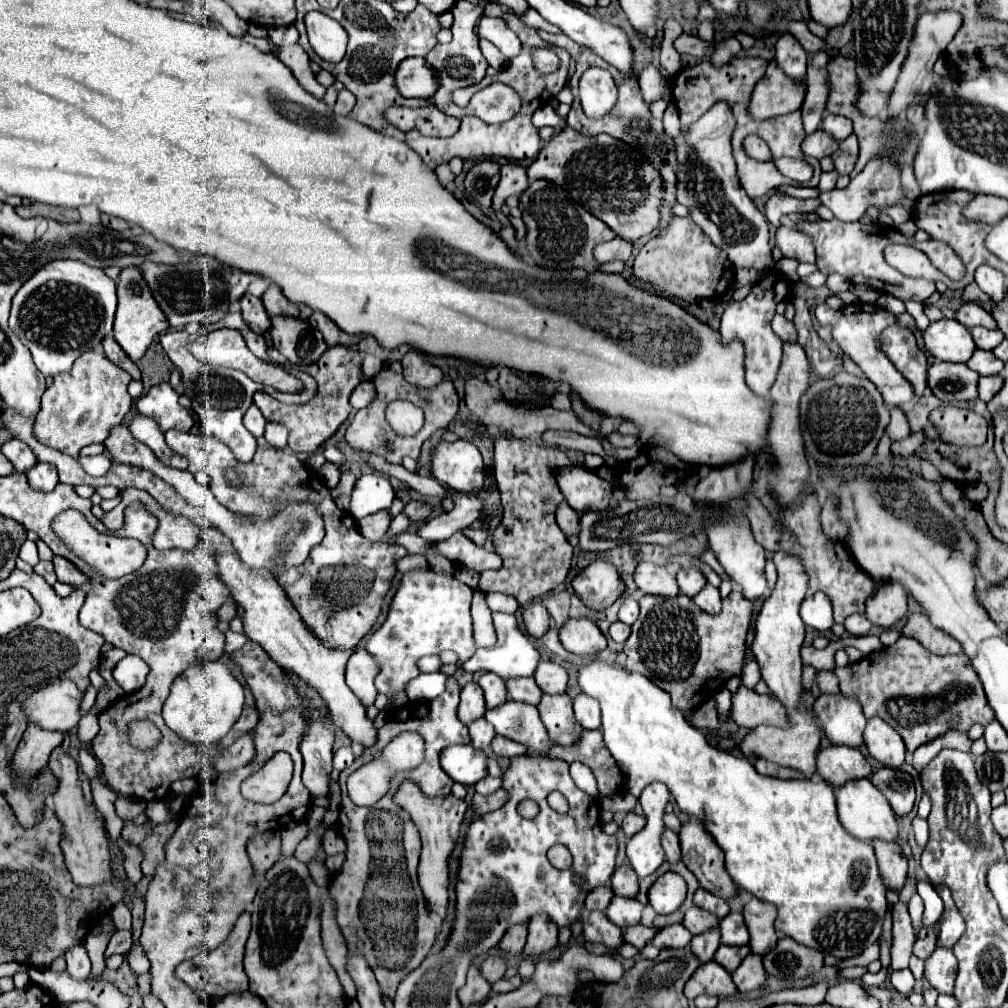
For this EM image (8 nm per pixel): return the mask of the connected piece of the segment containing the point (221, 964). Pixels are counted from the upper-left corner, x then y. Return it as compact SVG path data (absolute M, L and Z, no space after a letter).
M243 912L237 918L229 936L215 950L201 952L191 960L181 962L175 970L175 976L181 982L185 982L207 1004L213 1004L231 992L245 992L249 988L249 980L247 980L245 970L243 970L243 952L245 952L245 942L249 938L249 932L251 932L251 914Z

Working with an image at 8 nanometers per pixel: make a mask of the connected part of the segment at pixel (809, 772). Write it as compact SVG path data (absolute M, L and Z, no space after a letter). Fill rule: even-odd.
M775 552L773 562L777 566L779 580L775 584L775 590L765 600L761 612L755 620L755 638L751 644L751 650L759 662L761 676L767 682L769 690L775 698L779 698L785 706L789 726L787 728L769 728L769 726L757 726L753 728L745 740L741 742L741 750L747 758L765 758L769 762L775 762L779 766L787 766L793 770L799 770L805 774L805 778L813 778L815 774L815 754L819 750L821 742L821 728L817 726L817 720L813 712L805 706L803 700L803 686L801 686L801 656L799 648L805 638L805 624L799 616L799 604L807 594L807 574L801 566L801 558L785 552Z

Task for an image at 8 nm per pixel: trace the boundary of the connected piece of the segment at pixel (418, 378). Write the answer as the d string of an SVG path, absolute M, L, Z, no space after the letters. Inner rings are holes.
M409 350L403 360L403 376L409 384L413 386L419 386L419 388L433 388L437 386L441 380L443 380L443 372L441 368L433 366L433 364L427 364L423 360L423 356L417 352L417 350Z

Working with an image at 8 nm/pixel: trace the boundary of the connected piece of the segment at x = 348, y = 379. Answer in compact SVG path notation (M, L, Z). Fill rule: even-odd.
M341 344L331 346L325 350L325 354L319 358L319 362L313 362L313 366L309 366L309 374L317 382L317 394L313 396L313 400L309 400L309 404L281 404L279 400L271 398L267 392L257 392L253 396L253 400L255 400L257 408L261 410L261 414L265 416L265 420L281 422L291 430L289 448L293 452L311 454L329 436L333 436L335 430L347 420L347 416L351 412L349 396L355 390L355 386L359 384L359 374L361 374L359 364L361 364L361 356L357 352L353 352L351 348L341 346Z

